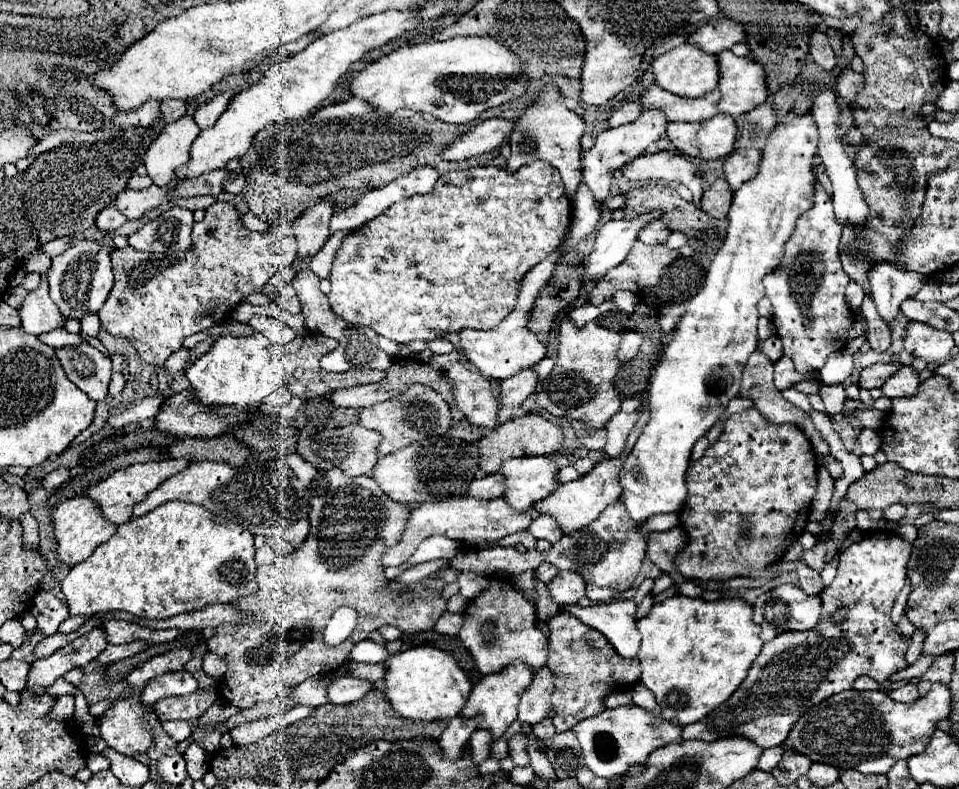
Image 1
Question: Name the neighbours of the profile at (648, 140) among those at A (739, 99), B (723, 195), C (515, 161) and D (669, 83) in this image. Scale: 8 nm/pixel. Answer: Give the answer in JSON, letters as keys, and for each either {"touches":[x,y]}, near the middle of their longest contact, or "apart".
{"A":"apart","B":"apart","C":{"touches":[581,167]},"D":"apart"}

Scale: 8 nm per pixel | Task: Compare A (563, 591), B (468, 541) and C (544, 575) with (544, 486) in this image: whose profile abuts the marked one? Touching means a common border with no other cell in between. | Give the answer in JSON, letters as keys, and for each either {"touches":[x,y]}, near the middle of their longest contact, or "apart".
{"A":"apart","B":{"touches":[512,506]},"C":"apart"}

